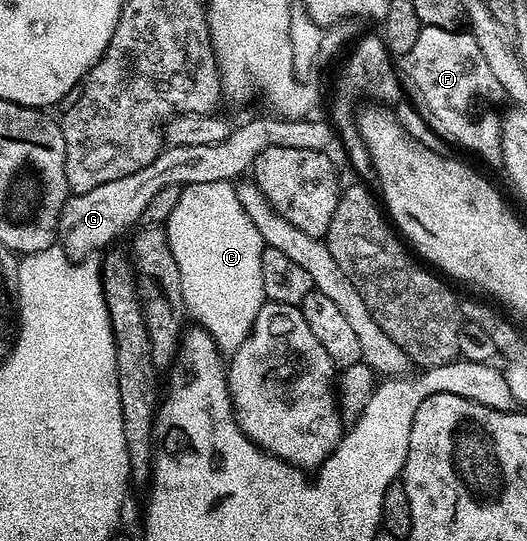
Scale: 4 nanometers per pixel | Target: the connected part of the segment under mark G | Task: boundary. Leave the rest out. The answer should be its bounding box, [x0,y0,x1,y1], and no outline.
[56,116,337,260]

